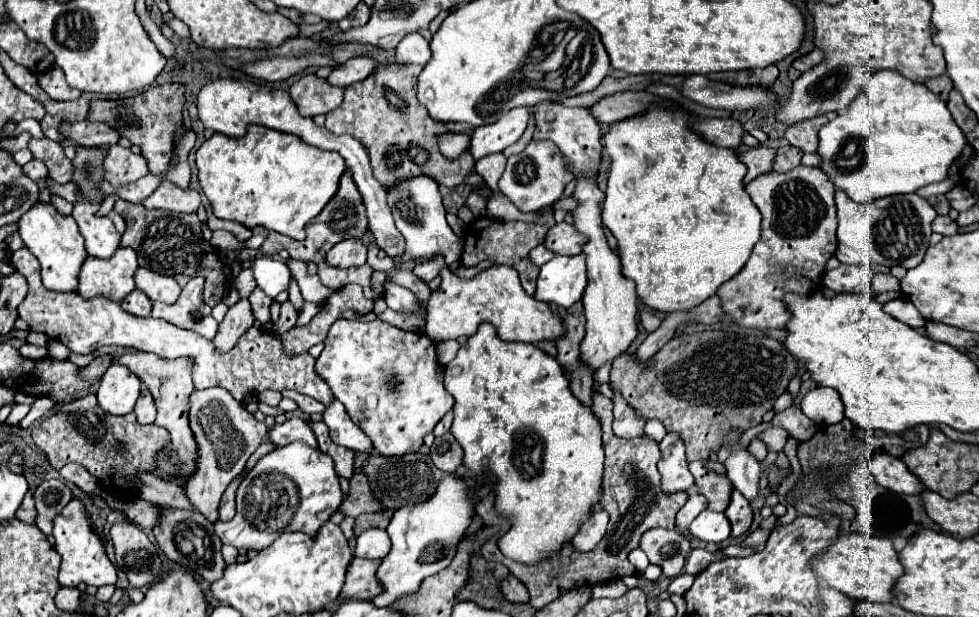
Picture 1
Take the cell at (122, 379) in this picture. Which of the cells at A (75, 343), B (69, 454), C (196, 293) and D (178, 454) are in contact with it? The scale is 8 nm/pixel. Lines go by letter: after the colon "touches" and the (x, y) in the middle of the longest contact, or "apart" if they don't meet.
A: apart
B: touches (108, 412)
C: apart
D: touches (130, 370)

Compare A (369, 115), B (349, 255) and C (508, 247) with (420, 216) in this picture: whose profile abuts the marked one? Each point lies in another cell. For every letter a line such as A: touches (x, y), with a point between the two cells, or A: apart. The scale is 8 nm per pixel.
A: touches (416, 175)
B: apart
C: touches (462, 250)

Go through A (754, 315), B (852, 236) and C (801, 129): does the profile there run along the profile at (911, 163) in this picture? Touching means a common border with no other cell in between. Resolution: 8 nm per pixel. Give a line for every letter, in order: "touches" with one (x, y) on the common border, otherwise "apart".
A: touches (828, 179)
B: touches (851, 198)
C: touches (818, 135)

